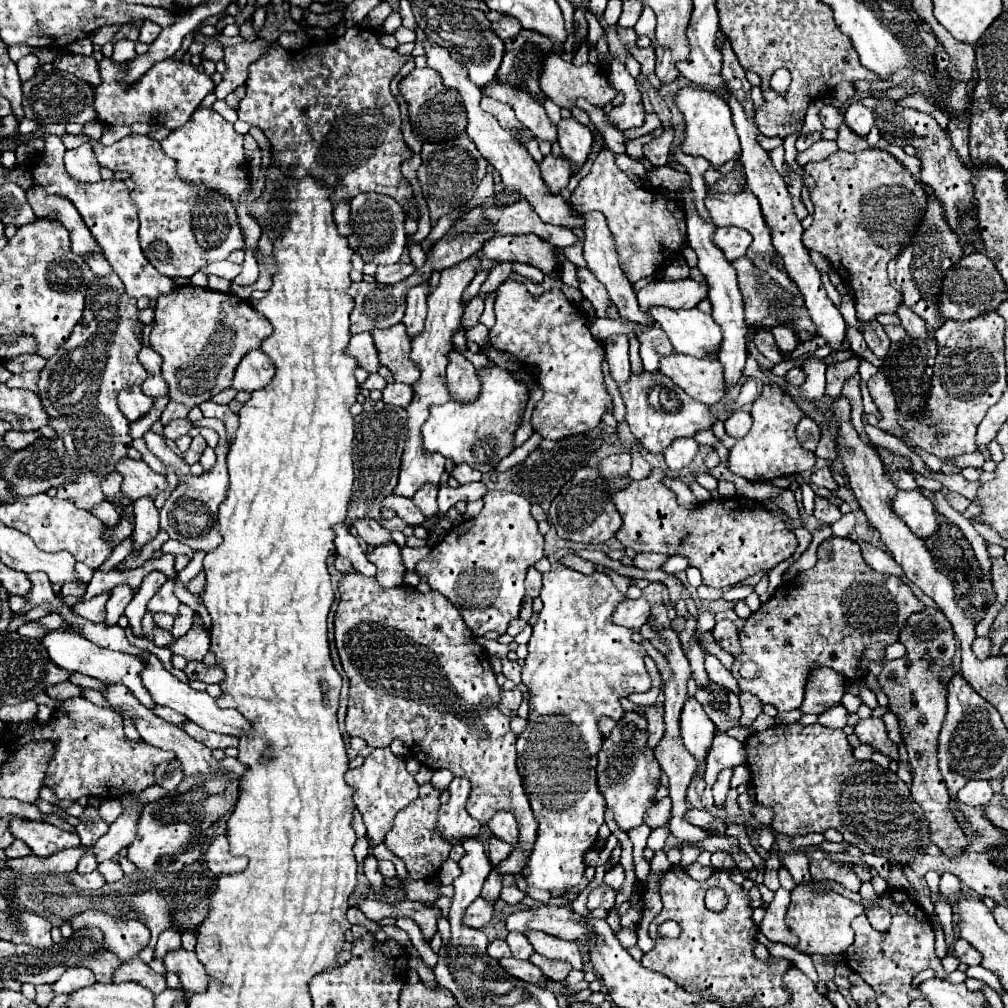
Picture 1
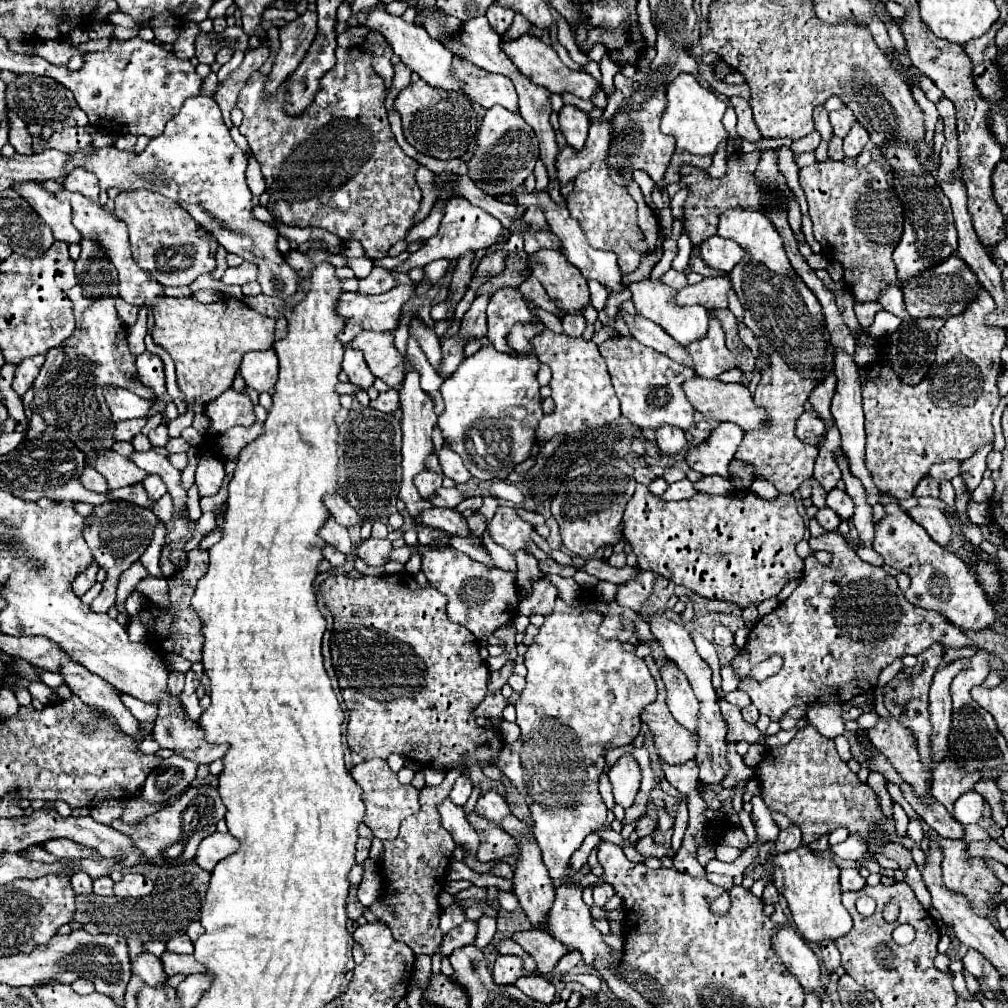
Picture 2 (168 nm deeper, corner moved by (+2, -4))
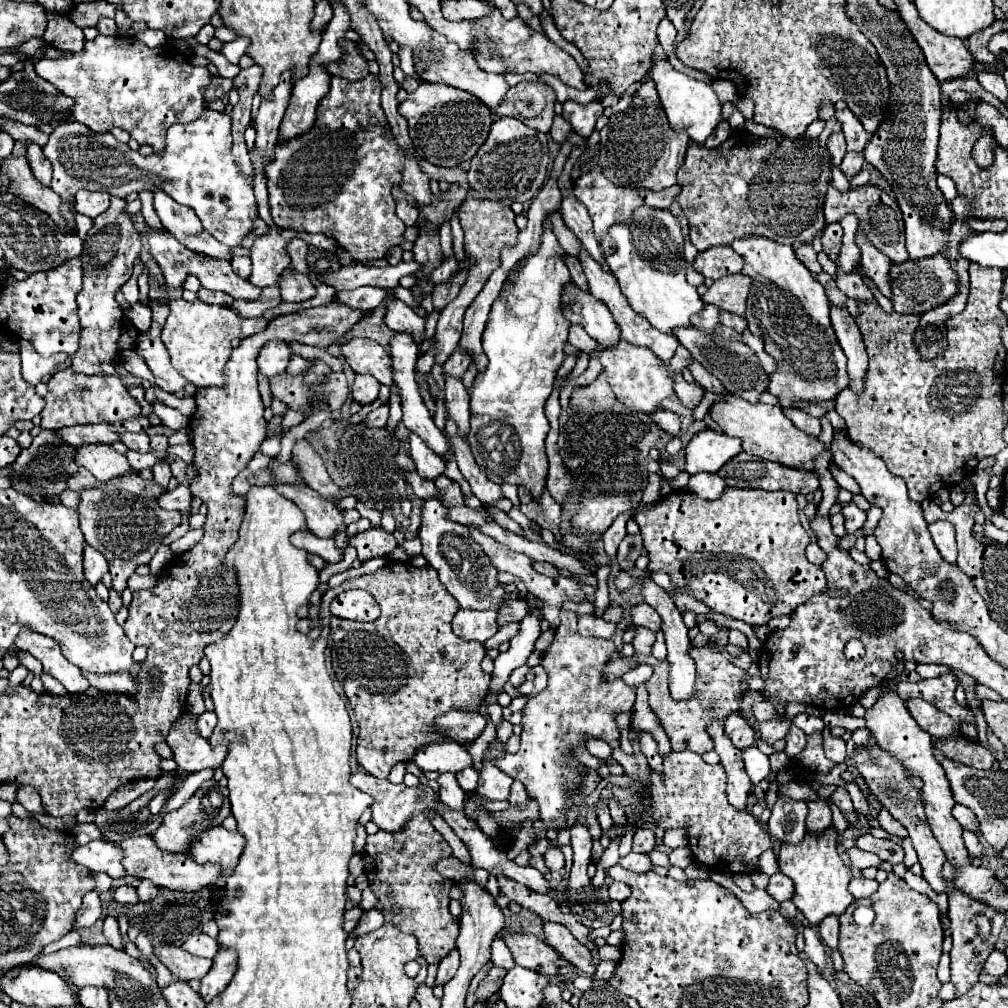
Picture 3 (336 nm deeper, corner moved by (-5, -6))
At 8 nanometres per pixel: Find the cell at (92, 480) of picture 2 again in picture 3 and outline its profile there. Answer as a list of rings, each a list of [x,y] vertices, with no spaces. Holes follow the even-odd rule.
[[[83,467],[75,475],[71,475],[71,479],[67,479],[67,487],[73,491],[81,491],[85,487],[97,487],[97,485],[99,485],[99,481]]]

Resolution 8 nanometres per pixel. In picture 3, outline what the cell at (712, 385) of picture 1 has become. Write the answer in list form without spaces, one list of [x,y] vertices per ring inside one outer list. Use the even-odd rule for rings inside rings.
[[[729,395],[725,401],[717,401],[711,407],[711,415],[717,423],[723,425],[725,433],[731,437],[741,439],[743,451],[749,455],[757,455],[765,461],[775,461],[781,463],[785,467],[799,467],[805,471],[815,471],[815,459],[823,453],[823,443],[813,437],[807,435],[803,431],[799,431],[781,411],[781,407],[773,407],[773,405],[751,405],[745,399],[737,399],[735,395]]]

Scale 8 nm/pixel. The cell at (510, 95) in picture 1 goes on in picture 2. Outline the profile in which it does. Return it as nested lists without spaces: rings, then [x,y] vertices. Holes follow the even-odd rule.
[[[454,61],[454,73],[466,83],[466,95],[478,101],[484,109],[502,105],[508,111],[518,113],[518,95],[508,77],[486,73],[468,61]]]

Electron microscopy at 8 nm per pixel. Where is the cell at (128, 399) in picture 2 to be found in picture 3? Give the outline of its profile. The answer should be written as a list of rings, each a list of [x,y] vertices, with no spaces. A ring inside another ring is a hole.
[[[71,367],[55,371],[47,381],[45,409],[41,411],[41,427],[57,431],[69,425],[81,423],[115,423],[141,415],[139,403],[123,387],[121,379],[115,375],[83,375],[75,373]]]

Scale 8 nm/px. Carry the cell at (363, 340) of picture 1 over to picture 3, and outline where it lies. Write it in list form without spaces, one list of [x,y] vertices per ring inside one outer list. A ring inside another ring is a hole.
[[[357,375],[351,387],[351,397],[353,401],[361,403],[361,405],[369,405],[373,401],[377,401],[379,395],[379,383],[377,379],[369,379],[367,375]]]

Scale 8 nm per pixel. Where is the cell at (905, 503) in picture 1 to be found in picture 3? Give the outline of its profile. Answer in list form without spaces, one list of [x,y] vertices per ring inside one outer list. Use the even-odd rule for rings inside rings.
[[[935,521],[935,523],[929,523],[929,533],[931,533],[941,557],[947,563],[957,563],[957,543],[955,543],[953,525],[947,521]]]

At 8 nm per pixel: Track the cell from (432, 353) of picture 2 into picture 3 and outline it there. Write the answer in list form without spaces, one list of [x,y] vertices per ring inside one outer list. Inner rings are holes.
[[[387,299],[387,313],[385,313],[385,325],[391,329],[391,331],[409,331],[415,339],[417,339],[417,345],[423,343],[423,331],[425,331],[425,319],[419,317],[407,303],[399,301],[399,299]]]

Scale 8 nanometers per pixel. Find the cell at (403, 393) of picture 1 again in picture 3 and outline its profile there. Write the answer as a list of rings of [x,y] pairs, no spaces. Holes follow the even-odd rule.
[[[381,405],[381,407],[373,409],[373,411],[361,421],[361,425],[371,427],[371,429],[383,429],[385,423],[387,423],[387,417],[389,417],[389,405]]]

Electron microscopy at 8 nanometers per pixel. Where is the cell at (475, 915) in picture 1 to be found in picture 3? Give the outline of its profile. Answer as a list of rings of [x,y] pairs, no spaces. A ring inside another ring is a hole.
[[[453,949],[439,965],[439,973],[437,973],[437,979],[433,985],[445,985],[457,971],[459,967],[459,955],[457,955],[457,949]]]

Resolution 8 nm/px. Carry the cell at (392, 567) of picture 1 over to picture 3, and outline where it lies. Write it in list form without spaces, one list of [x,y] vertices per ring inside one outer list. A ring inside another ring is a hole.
[[[381,527],[367,529],[349,539],[349,543],[357,549],[359,561],[369,561],[375,557],[389,557],[389,553],[397,547],[397,541],[391,533]]]

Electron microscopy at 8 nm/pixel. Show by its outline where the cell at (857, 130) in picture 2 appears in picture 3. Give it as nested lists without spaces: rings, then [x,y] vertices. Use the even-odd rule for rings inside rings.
[[[847,153],[845,159],[843,159],[843,163],[839,165],[839,169],[843,171],[843,175],[847,179],[851,179],[851,177],[855,177],[863,169],[863,163],[865,163],[863,153]]]

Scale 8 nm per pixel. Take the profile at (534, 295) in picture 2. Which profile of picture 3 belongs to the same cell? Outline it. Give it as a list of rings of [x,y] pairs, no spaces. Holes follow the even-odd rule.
[[[577,325],[569,327],[569,343],[587,355],[589,355],[589,347],[591,347],[591,355],[597,355],[597,359],[603,367],[603,373],[607,375],[607,383],[613,389],[615,397],[621,403],[625,403],[629,409],[635,409],[639,413],[651,413],[653,409],[659,407],[661,399],[673,395],[673,381],[667,377],[667,373],[683,371],[689,365],[689,357],[691,357],[689,351],[683,345],[679,345],[669,363],[669,369],[665,369],[665,367],[661,367],[661,363],[657,363],[657,359],[653,359],[653,355],[649,355],[649,351],[645,351],[643,347],[633,347],[631,343],[625,343],[625,341],[621,341],[619,347],[597,351],[595,341]]]

